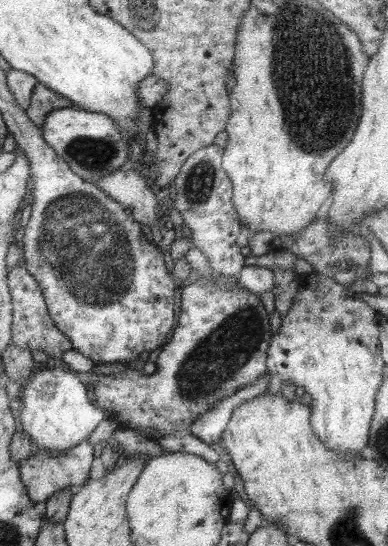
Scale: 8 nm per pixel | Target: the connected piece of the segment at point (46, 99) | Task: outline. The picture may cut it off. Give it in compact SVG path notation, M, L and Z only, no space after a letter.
M36 82L31 91L30 102L25 112L35 125L41 129L43 119L51 111L71 107L70 99L65 99L58 92L51 91L50 88Z

